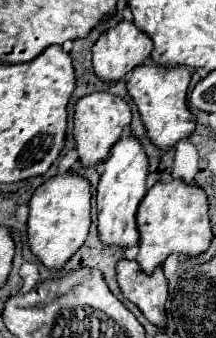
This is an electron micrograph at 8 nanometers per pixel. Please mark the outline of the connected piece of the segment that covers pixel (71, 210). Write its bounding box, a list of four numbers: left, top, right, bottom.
[29,172,91,270]

